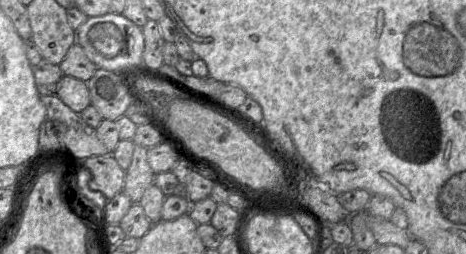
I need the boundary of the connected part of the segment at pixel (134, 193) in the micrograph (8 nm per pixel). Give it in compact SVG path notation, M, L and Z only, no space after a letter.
M135 145L132 161L125 171L125 181L122 192L132 203L139 203L143 193L154 184L155 173L147 160L147 150L140 145Z

